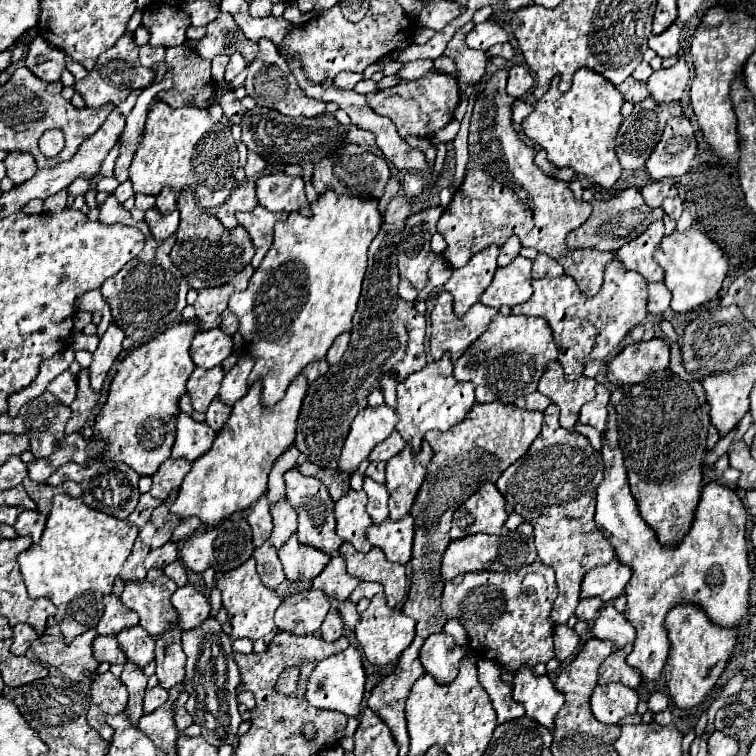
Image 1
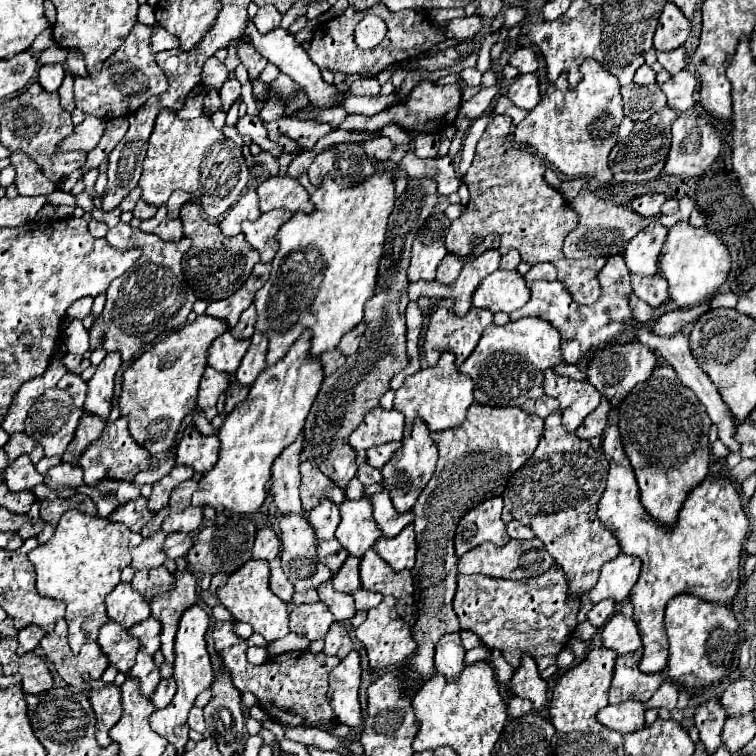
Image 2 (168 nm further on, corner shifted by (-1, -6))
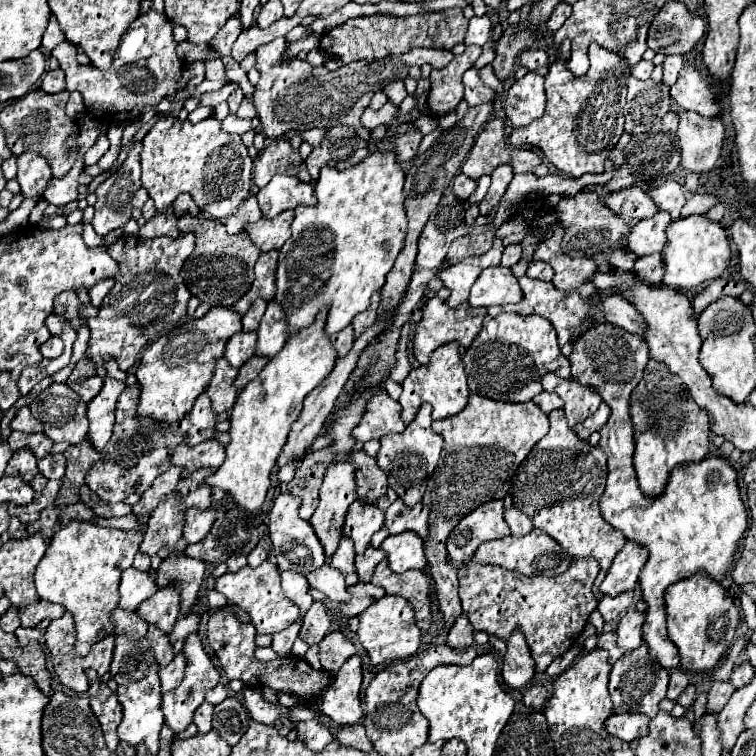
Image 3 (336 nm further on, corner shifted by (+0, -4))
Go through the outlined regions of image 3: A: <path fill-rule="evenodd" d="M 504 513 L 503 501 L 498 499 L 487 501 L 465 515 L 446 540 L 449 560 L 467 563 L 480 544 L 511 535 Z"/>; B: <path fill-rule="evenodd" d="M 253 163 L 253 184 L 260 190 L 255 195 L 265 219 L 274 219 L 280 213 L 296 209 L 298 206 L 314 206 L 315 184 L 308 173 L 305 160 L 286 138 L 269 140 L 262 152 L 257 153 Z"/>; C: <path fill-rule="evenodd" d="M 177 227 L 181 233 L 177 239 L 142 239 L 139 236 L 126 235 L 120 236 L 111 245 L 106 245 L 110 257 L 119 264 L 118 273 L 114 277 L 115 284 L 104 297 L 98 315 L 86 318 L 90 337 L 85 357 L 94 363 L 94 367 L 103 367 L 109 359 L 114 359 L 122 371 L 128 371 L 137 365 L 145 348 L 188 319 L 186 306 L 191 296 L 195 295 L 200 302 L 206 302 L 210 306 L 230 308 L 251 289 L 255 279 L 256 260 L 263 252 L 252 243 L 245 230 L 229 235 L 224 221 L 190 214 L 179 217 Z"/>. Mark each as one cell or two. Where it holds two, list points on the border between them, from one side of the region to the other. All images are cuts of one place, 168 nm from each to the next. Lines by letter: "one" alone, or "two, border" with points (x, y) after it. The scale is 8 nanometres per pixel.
A: one
B: two, border (312, 183), (305, 182), (289, 174), (278, 173), (259, 188)
C: two, border (181, 234), (190, 232), (194, 235), (194, 246), (179, 271), (191, 295)

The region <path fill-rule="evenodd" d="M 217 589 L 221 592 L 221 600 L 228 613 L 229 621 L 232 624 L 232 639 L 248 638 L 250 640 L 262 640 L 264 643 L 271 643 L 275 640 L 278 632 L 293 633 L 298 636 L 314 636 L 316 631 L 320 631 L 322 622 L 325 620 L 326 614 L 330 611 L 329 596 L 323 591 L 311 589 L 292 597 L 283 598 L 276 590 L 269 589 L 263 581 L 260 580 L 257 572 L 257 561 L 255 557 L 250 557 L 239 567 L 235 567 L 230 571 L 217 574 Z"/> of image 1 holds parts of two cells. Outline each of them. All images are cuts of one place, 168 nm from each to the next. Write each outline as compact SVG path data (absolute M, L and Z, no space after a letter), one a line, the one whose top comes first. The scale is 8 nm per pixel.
M250 557L248 561L230 571L218 573L215 587L221 592L222 604L232 624L232 639L248 638L252 642L262 640L267 644L275 640L275 636L279 632L275 622L275 613L282 603L283 597L276 590L269 589L260 580L255 557Z
M314 588L283 598L275 613L279 632L314 636L316 631L320 631L322 622L331 609L328 598L326 593Z

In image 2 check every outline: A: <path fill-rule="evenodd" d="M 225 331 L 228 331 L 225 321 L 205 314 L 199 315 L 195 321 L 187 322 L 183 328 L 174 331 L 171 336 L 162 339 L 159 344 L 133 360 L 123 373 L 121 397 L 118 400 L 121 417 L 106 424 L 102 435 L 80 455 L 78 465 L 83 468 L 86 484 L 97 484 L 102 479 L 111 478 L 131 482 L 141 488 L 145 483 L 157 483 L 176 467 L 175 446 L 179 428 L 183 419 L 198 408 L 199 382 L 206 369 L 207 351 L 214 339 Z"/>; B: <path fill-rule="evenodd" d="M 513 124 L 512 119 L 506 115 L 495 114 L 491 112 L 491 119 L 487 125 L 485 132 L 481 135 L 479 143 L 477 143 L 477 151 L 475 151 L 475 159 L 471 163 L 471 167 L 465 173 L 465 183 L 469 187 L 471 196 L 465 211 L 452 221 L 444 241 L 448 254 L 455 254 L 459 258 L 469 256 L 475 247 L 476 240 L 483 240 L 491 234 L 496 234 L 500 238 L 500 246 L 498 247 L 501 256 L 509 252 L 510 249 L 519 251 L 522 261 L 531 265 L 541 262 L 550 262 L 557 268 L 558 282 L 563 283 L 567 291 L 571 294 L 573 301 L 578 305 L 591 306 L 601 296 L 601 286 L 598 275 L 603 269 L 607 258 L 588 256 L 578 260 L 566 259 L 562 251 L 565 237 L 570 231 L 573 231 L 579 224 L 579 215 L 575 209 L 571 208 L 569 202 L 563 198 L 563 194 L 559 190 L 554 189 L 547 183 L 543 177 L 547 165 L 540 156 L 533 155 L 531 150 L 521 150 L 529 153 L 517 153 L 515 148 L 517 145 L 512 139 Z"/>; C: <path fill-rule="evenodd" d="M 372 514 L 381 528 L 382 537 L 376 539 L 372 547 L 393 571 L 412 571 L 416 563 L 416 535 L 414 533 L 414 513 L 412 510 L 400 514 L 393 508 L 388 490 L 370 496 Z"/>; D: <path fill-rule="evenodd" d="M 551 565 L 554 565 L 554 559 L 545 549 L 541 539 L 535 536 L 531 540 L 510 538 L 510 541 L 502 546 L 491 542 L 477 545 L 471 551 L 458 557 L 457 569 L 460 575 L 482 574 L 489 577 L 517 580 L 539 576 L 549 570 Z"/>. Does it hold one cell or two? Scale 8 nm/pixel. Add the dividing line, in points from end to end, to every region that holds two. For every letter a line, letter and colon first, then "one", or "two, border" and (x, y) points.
A: two, border (121, 416), (127, 420), (130, 436), (148, 452), (149, 465), (137, 472), (131, 481)
B: one
C: two, border (411, 524), (407, 524), (394, 536), (382, 536)
D: one

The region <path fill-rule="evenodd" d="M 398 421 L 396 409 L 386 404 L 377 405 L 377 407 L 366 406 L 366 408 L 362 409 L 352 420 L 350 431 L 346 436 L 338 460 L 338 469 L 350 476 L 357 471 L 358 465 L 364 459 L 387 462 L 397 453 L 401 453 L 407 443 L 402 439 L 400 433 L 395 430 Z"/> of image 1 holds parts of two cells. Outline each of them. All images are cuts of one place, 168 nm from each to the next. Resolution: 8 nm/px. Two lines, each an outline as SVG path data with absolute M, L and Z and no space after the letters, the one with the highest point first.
M386 404L362 409L352 420L338 460L338 469L349 476L356 472L372 449L395 431L398 421L396 409Z
M395 430L390 437L387 437L385 441L382 441L382 443L372 449L368 459L370 459L370 461L387 462L397 453L401 453L406 444L400 433Z

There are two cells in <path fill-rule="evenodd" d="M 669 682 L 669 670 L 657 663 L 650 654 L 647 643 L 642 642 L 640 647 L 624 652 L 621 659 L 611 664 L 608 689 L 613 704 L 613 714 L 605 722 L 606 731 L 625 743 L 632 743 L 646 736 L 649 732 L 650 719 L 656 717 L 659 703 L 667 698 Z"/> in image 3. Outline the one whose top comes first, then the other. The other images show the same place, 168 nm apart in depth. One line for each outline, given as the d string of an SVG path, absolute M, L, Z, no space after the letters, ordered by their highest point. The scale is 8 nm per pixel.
M647 643L640 647L624 652L621 659L611 664L608 689L613 704L613 714L643 713L649 719L656 717L659 703L667 698L670 682L669 670L664 669L650 654Z
M643 713L612 714L605 722L605 729L618 740L632 743L648 734L649 722Z

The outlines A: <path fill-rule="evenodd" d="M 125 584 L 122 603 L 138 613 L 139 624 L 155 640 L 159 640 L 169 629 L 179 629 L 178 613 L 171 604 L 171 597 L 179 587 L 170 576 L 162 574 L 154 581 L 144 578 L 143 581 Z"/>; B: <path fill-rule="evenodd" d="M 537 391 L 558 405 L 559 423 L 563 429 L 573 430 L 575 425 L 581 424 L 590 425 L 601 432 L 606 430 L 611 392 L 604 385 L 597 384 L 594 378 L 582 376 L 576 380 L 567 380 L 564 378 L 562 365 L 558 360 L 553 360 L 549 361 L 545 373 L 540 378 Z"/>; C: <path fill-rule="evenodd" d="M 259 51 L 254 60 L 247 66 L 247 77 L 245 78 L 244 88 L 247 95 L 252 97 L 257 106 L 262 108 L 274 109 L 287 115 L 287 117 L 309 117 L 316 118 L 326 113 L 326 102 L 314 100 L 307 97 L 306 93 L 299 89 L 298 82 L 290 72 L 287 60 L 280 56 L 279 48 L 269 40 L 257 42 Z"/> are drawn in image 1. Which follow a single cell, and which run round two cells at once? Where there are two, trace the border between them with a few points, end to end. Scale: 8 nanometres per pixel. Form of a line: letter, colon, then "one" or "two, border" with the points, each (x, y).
A: one
B: two, border (597, 384), (594, 388), (594, 396), (579, 411), (577, 423)
C: one

